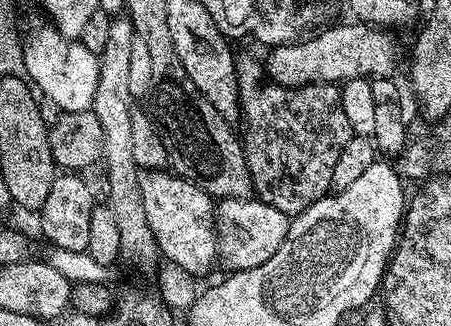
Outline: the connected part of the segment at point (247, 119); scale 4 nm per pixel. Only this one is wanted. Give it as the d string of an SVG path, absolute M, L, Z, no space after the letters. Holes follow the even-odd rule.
M237 56L236 71L237 85L240 88L240 108L242 110L242 144L244 146L244 158L250 171L253 194L262 203L273 205L278 211L284 209L298 209L304 205L307 209L311 203L315 203L312 197L316 193L329 192L332 185L332 161L338 163L338 156L350 143L354 136L350 127L350 119L346 119L346 111L342 107L341 86L336 83L327 85L303 85L297 89L284 89L278 83L266 79L264 66L252 57ZM296 133L304 133L304 145L308 149L300 149L300 165L296 165ZM281 137L284 146L276 157L276 140Z

